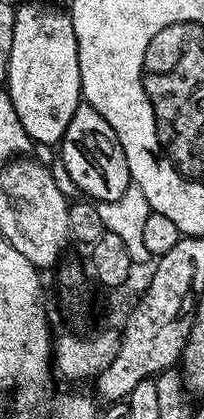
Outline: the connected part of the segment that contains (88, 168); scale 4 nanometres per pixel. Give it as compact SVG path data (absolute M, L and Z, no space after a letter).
M81 102L67 125L59 150L61 164L69 175L69 180L78 188L78 193L84 194L94 202L106 204L115 202L115 198L123 198L123 194L131 186L127 158L123 154L123 146L111 130L107 118L99 114L91 105Z

